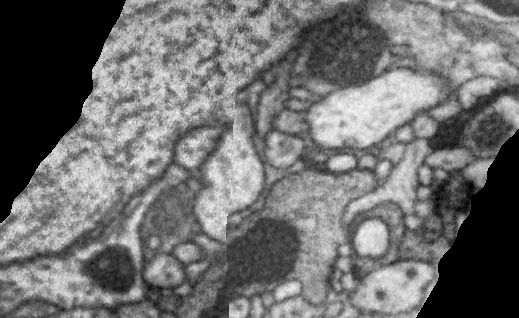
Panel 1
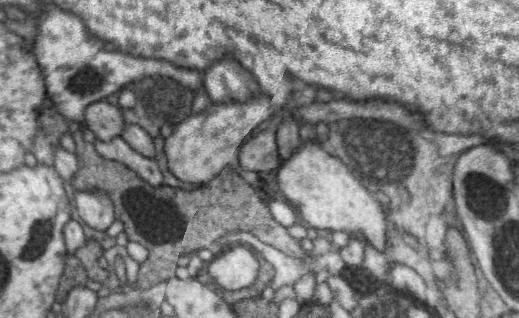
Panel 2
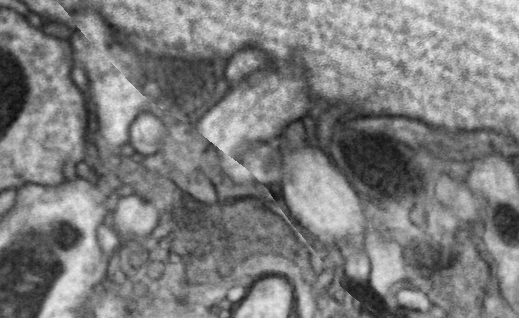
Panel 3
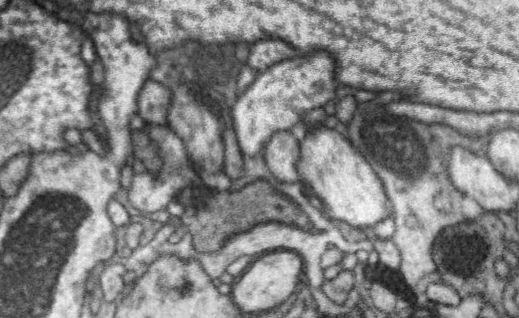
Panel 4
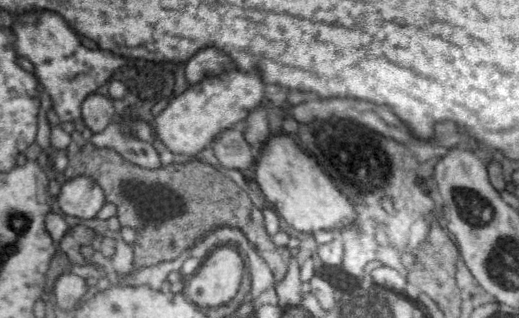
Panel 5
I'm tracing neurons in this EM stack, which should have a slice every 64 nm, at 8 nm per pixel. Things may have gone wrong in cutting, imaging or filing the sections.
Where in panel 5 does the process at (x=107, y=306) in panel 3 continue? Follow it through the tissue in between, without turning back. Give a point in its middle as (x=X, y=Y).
(x=70, y=288)

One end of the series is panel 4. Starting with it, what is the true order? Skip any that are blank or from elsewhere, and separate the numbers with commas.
4, 3, 5, 2, 1

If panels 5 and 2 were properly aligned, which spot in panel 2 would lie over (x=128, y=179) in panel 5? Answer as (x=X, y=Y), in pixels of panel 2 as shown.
(x=136, y=194)

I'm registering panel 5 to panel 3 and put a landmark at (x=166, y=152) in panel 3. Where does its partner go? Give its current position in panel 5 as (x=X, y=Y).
(x=113, y=127)

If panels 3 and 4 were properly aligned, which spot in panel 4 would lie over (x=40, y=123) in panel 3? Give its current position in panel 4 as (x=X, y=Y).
(x=43, y=95)

